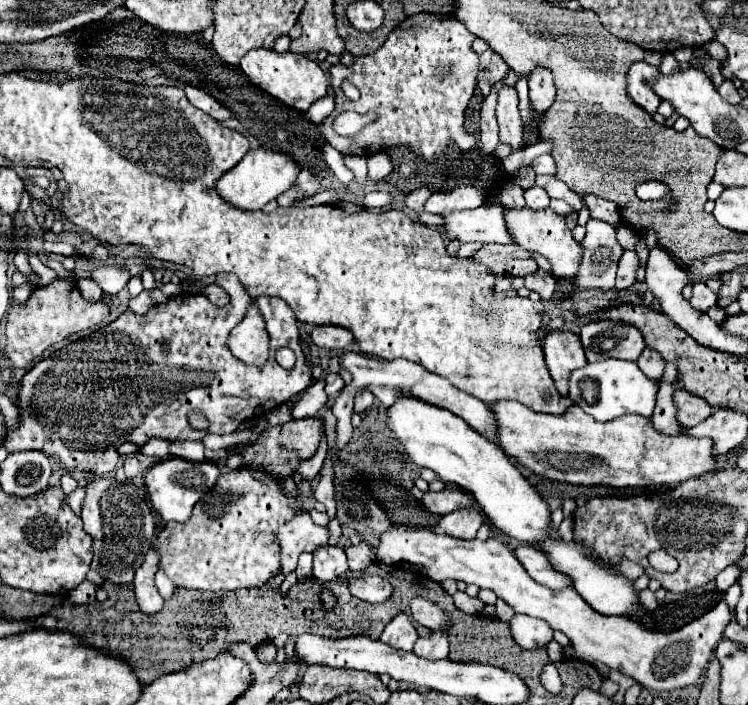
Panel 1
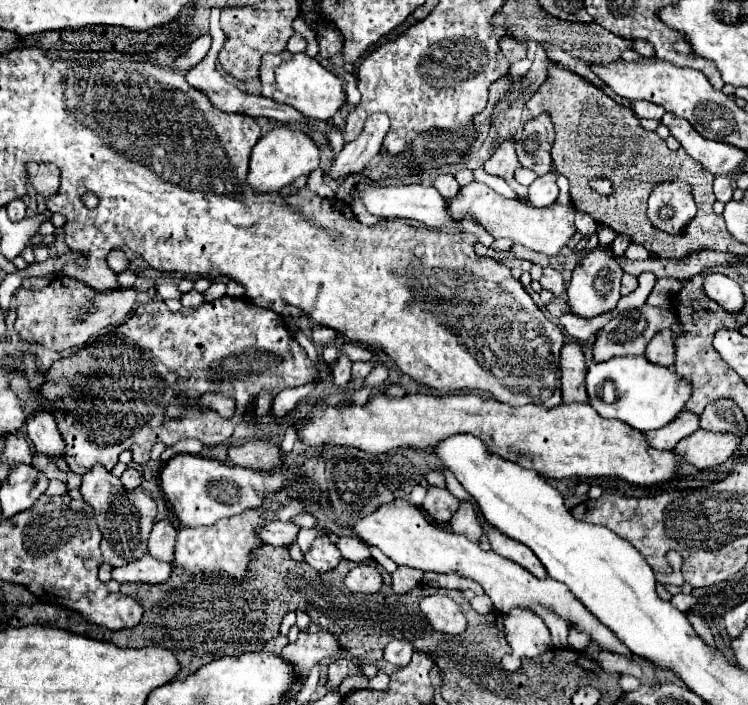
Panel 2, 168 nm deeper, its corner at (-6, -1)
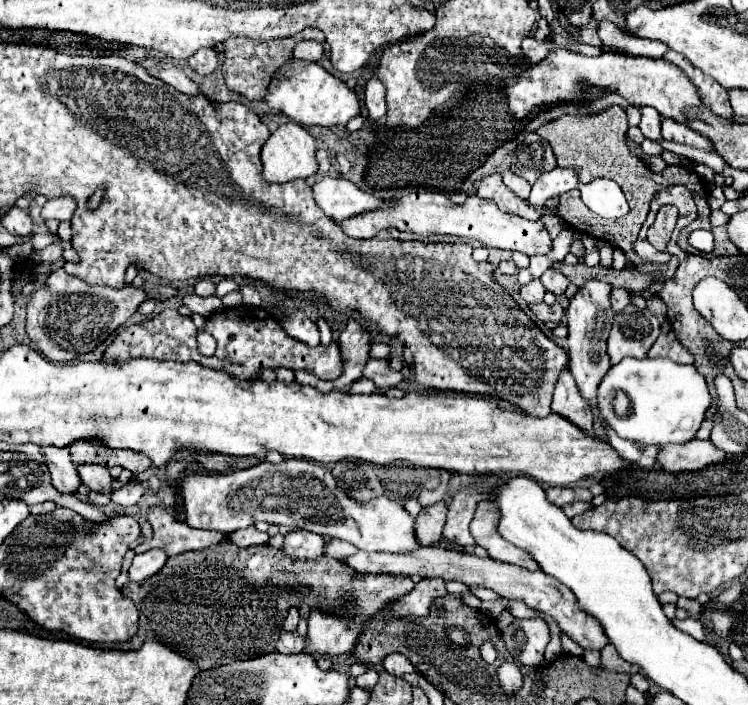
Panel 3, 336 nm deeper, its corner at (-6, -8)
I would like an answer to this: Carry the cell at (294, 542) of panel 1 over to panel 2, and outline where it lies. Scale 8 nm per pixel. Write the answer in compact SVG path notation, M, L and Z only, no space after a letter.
M270 522L264 528L260 528L260 538L266 544L272 546L282 546L282 548L290 548L292 542L296 542L300 532L300 526L296 526L294 522Z

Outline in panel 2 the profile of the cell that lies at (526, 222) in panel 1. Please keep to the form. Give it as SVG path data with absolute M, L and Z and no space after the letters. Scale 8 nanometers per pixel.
M470 182L468 186L460 188L458 196L448 200L448 204L454 218L470 214L484 228L488 228L488 232L492 232L496 238L508 238L514 244L522 244L524 248L530 248L546 256L558 256L560 250L570 242L570 238L576 232L570 206L552 204L548 208L534 208L522 200L506 200L500 194L496 194L492 188L480 182Z

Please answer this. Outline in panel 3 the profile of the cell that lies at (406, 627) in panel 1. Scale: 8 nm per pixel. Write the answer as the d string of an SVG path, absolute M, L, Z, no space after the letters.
M390 653L384 661L382 661L382 665L384 665L384 669L388 671L388 673L392 673L392 675L396 675L396 677L400 677L400 679L406 679L408 683L412 683L412 685L418 685L420 683L420 673L416 671L416 667L404 657L404 655L400 655L400 653Z

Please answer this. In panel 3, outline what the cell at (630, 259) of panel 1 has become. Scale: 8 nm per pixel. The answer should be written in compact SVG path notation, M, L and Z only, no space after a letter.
M612 289L610 291L610 305L614 313L620 313L626 305L630 305L630 295L626 289Z

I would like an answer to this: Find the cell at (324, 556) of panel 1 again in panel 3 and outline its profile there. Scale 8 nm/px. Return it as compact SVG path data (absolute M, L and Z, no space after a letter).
M290 531L284 537L284 545L282 551L300 559L300 561L308 561L308 559L316 559L324 553L324 539L316 533L310 531Z

